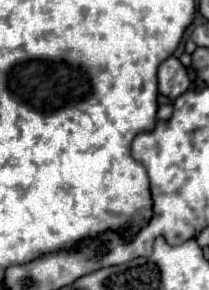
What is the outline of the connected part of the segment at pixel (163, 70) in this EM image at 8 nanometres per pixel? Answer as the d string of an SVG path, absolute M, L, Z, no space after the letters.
M169 57L167 61L159 65L157 79L159 79L159 93L169 97L171 101L177 99L181 93L185 93L191 87L185 67L179 63L177 57Z

